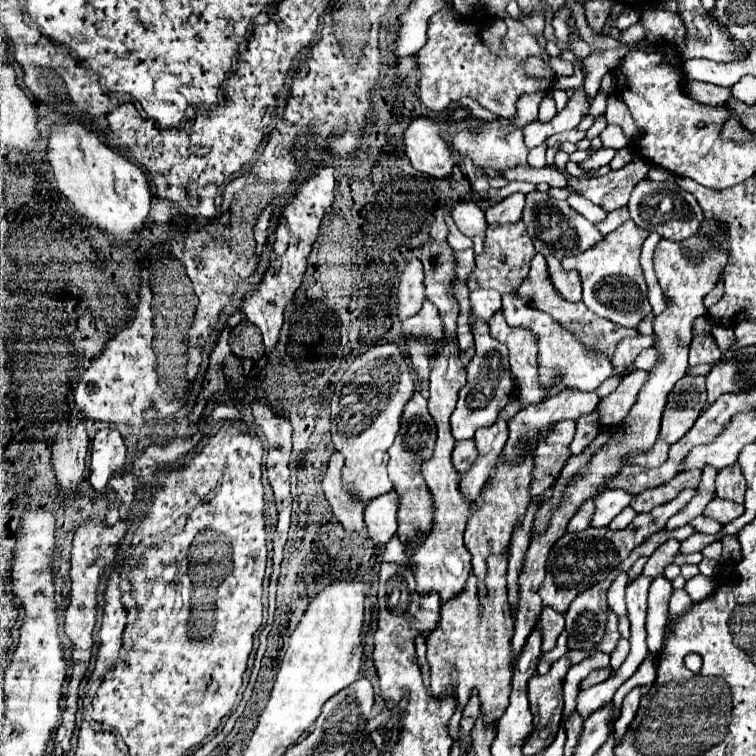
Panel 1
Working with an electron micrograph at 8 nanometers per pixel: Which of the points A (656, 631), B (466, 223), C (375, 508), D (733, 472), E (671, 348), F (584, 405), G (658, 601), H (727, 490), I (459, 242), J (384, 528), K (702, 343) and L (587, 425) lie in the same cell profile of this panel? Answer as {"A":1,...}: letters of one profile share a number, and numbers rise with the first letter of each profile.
{"A":1,"B":2,"C":3,"D":4,"E":5,"F":6,"G":1,"H":4,"I":7,"J":3,"K":8,"L":9}

